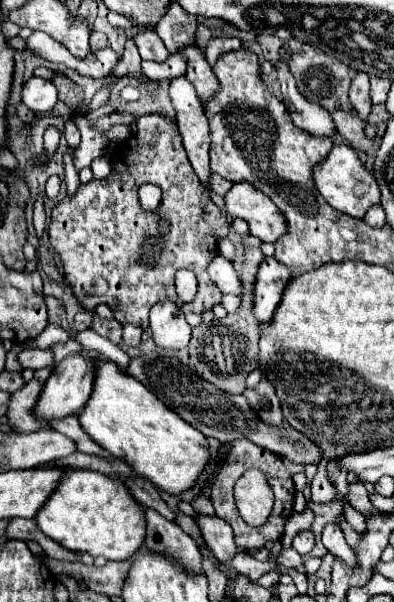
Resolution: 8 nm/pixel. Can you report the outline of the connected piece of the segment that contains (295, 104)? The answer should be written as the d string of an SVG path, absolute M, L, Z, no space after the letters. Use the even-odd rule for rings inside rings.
M277 63L275 65L277 75L279 75L279 83L281 83L281 93L283 93L283 103L293 119L293 123L299 129L305 129L307 133L315 135L315 137L333 137L337 133L337 127L331 119L331 115L317 103L307 101L295 85L295 79L291 77L291 73L287 71L285 63Z

